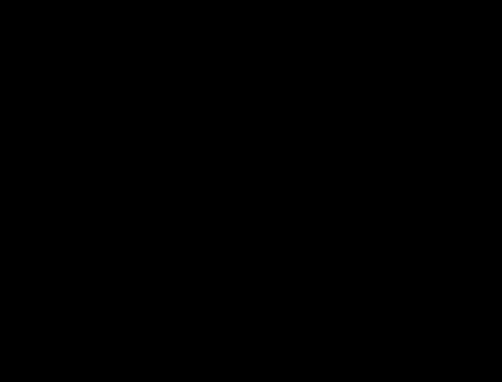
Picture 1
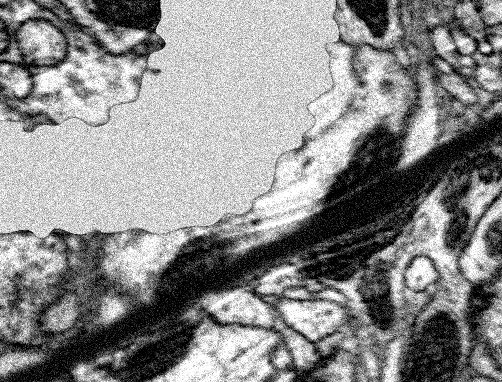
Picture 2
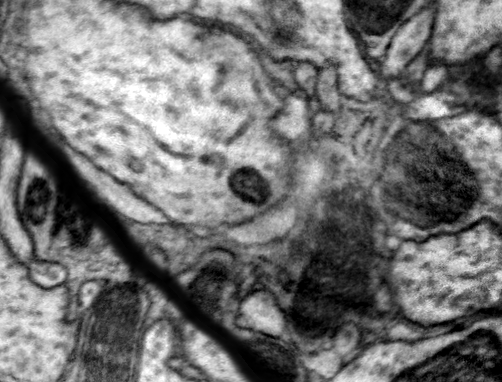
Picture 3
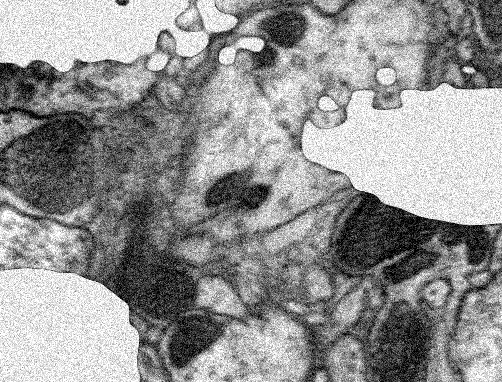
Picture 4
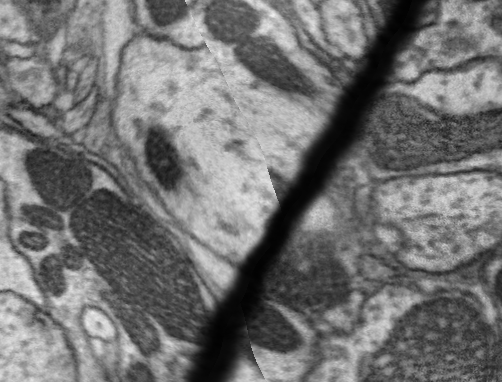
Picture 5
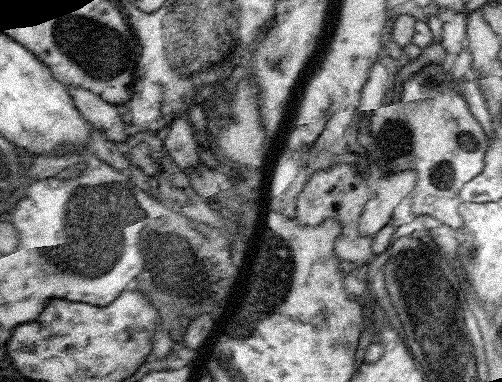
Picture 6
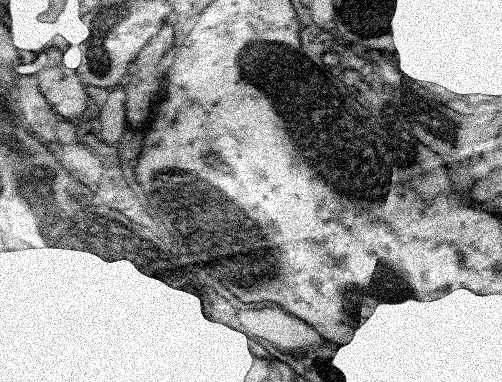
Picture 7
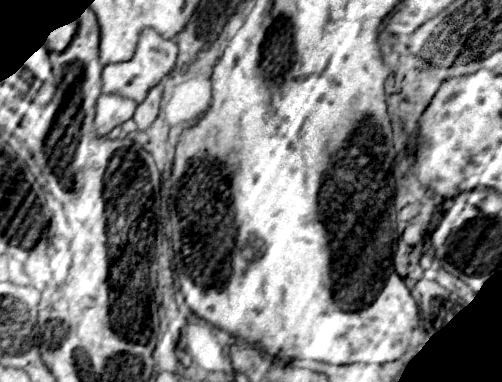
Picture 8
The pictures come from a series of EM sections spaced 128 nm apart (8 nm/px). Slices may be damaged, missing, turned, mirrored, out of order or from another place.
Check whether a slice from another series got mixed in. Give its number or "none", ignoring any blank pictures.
none

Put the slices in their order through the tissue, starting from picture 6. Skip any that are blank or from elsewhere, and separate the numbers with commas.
6, 3, 4, 5, 2, 8, 7

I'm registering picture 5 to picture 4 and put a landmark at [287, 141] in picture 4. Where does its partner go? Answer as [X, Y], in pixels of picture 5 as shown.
[243, 160]

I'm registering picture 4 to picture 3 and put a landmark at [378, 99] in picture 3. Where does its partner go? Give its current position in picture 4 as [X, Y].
[117, 97]

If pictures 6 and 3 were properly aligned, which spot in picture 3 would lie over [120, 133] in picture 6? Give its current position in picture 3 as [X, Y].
[378, 89]

